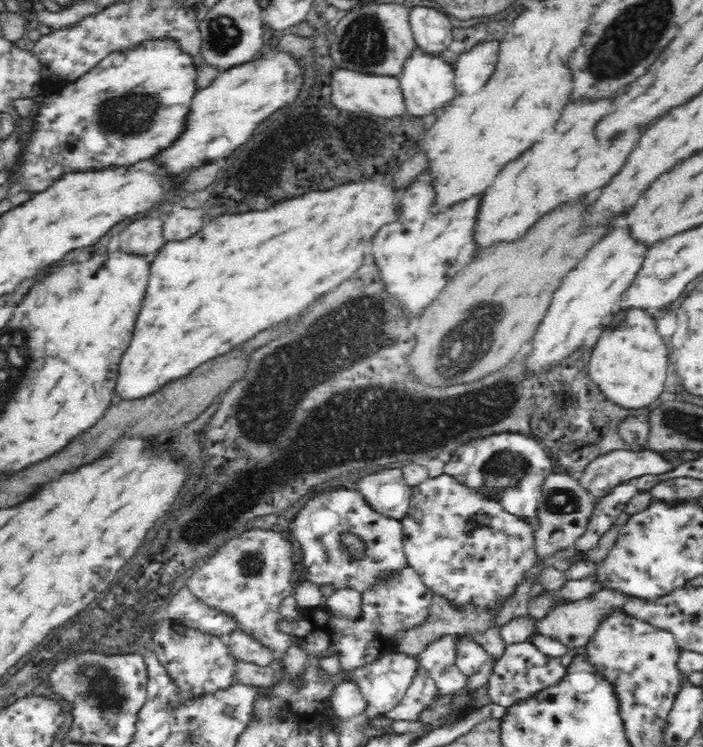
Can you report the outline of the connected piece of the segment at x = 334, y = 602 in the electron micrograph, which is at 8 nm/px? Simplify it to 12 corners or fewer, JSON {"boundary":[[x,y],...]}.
{"boundary":[[334,591],[324,608],[335,618],[358,622],[366,616],[362,595]]}

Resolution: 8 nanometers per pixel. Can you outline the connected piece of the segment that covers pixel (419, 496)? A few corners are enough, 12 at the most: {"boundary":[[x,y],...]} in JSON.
{"boundary":[[449,474],[413,487],[410,567],[495,614],[537,561],[534,529]]}

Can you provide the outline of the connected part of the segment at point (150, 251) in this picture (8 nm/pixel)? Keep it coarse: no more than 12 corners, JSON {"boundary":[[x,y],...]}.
{"boundary":[[138,220],[120,232],[120,252],[152,256],[164,246],[162,220]]}

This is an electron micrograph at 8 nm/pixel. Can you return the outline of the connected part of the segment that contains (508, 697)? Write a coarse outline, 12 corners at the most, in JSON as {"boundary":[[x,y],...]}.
{"boundary":[[530,640],[506,645],[486,686],[506,707],[561,682],[567,666]]}

